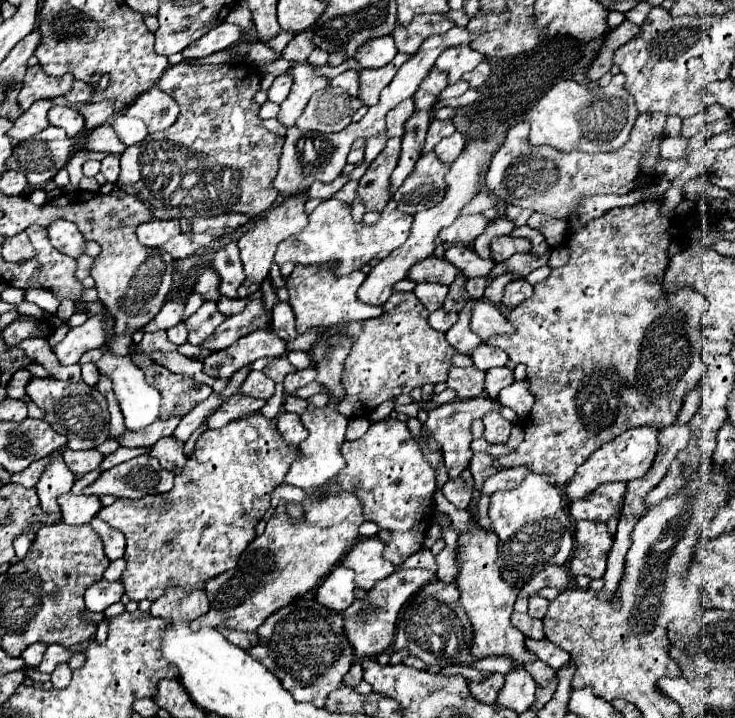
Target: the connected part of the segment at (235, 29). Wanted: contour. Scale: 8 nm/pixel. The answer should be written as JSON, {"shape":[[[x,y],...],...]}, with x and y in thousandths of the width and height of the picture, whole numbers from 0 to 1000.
{"shape":[[[299,32],[294,40],[288,40],[286,46],[272,52],[261,63],[256,63],[248,71],[248,77],[250,77],[250,82],[272,82],[272,79],[288,77],[294,71],[313,68],[324,57],[327,57],[327,38],[316,35],[316,32]]]}

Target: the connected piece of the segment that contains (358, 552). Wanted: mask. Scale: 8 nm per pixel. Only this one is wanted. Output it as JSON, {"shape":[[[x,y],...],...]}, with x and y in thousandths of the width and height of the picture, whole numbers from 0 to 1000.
{"shape":[[[514,748],[490,751],[487,759],[482,759],[465,779],[465,787],[479,792],[484,798],[482,815],[503,823],[512,809],[525,806],[536,798],[536,787],[531,781],[522,781],[520,776],[522,756]]]}

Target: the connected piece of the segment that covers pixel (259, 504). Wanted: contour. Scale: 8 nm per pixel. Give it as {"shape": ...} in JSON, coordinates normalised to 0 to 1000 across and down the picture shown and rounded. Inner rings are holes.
{"shape":[[[343,575],[337,581],[313,586],[302,597],[283,597],[267,614],[264,628],[253,639],[248,659],[239,662],[234,684],[223,689],[201,689],[196,695],[161,695],[150,706],[139,706],[133,720],[144,726],[152,737],[169,742],[171,748],[171,795],[166,798],[166,812],[171,829],[180,837],[215,834],[231,818],[248,818],[250,823],[278,820],[280,809],[294,801],[318,792],[327,773],[346,753],[346,734],[356,723],[359,712],[367,709],[367,687],[386,670],[405,625],[389,617],[378,597],[376,584],[362,584],[356,575]]]}

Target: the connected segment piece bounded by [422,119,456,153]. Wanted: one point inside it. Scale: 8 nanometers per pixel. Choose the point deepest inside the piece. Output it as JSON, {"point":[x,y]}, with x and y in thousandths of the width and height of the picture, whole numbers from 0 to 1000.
{"point":[596,181]}

